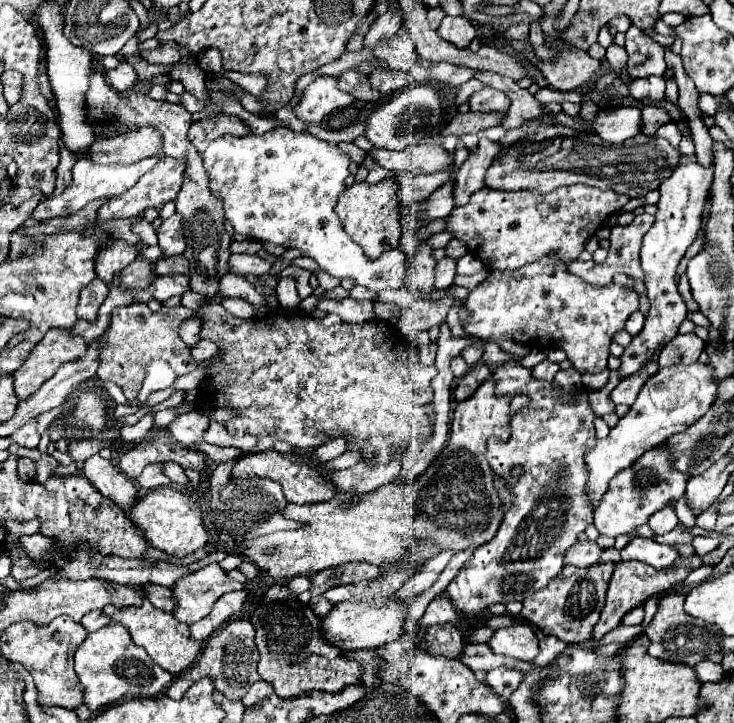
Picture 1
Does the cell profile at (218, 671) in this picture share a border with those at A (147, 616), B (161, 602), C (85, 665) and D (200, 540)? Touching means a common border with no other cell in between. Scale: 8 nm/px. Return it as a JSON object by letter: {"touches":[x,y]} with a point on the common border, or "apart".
{"A":{"touches":[193,662]},"B":"apart","C":{"touches":[169,684]},"D":"apart"}

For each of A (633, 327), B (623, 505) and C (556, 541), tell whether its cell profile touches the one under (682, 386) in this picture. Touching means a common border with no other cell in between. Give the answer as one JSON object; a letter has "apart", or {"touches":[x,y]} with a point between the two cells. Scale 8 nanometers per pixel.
{"A":"apart","B":{"touches":[624,469]},"C":{"touches":[586,474]}}

